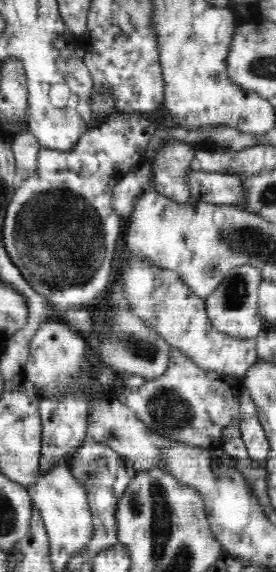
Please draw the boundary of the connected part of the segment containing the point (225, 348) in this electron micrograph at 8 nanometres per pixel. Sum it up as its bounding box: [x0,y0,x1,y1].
[122,252,258,380]

